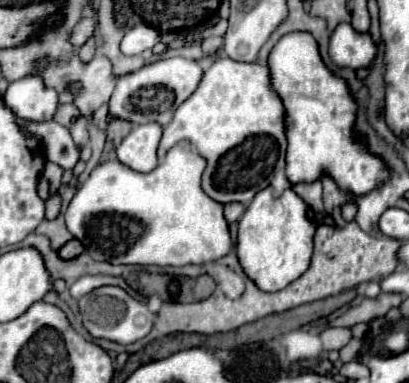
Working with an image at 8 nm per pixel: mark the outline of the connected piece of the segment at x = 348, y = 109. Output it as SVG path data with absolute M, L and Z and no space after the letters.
M294 31L290 35L284 35L270 51L268 55L268 69L270 69L270 87L278 93L282 99L284 111L286 111L286 139L288 139L288 151L286 151L286 171L292 183L302 181L314 181L320 175L328 173L334 177L340 189L346 189L354 195L364 195L372 191L374 187L380 187L388 177L390 171L382 163L380 157L372 155L362 143L354 139L354 117L356 117L356 103L348 93L348 85L344 79L334 77L328 67L322 63L316 39L306 31Z

